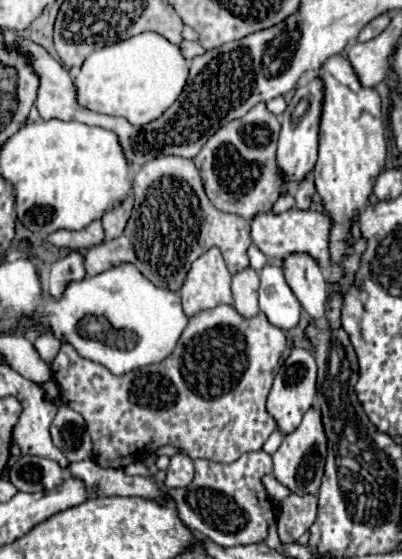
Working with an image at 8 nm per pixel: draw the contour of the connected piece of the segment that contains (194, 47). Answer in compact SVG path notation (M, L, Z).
M186 40L180 44L180 50L182 50L182 54L184 54L186 60L192 60L194 56L200 56L200 54L206 52L198 42L186 42Z

